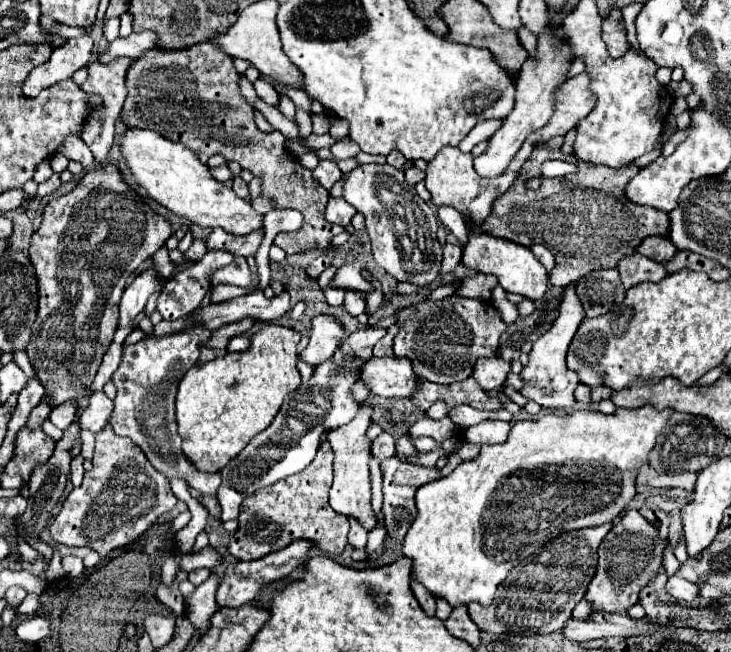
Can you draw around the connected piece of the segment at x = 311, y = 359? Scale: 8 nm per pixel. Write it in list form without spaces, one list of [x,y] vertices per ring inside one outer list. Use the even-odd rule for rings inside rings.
[[[316,315],[310,327],[308,347],[300,357],[312,367],[328,361],[344,337],[344,325],[334,315]]]

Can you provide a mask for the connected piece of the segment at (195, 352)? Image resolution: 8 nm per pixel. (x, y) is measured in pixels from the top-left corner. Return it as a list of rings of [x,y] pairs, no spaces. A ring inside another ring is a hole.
[[[195,311],[175,321],[163,320],[154,325],[153,336],[160,339],[142,339],[134,345],[128,345],[124,349],[122,363],[114,373],[114,385],[118,389],[112,411],[114,433],[130,437],[144,451],[148,461],[162,475],[166,475],[166,479],[184,479],[186,475],[198,473],[194,463],[182,453],[182,437],[178,435],[178,425],[174,419],[174,397],[178,383],[182,375],[198,361],[200,345],[212,337],[212,331],[202,329],[202,325],[190,325],[188,329],[180,331],[193,314]]]

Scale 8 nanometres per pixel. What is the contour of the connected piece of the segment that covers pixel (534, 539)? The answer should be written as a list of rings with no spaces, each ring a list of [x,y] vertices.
[[[646,405],[646,407],[638,407],[638,409],[616,409],[612,415],[606,415],[602,411],[572,411],[568,415],[554,415],[554,413],[546,413],[544,417],[536,419],[536,421],[516,421],[508,433],[508,439],[504,443],[496,443],[496,445],[480,445],[480,453],[470,459],[470,461],[462,461],[450,475],[440,477],[436,481],[430,481],[426,485],[422,485],[416,491],[416,507],[418,507],[418,515],[414,519],[414,525],[410,525],[406,539],[404,539],[404,547],[402,553],[406,557],[412,559],[414,567],[412,573],[414,577],[426,585],[426,589],[436,595],[446,599],[452,607],[456,605],[468,605],[470,601],[478,601],[482,605],[490,605],[496,593],[496,587],[506,579],[506,575],[510,573],[512,567],[516,567],[522,559],[530,557],[534,551],[538,551],[538,547],[546,545],[546,541],[572,531],[572,529],[582,529],[582,527],[596,527],[602,523],[612,521],[614,517],[618,517],[624,507],[634,499],[636,495],[636,477],[642,465],[648,463],[648,455],[654,449],[660,433],[668,427],[668,421],[672,417],[674,409],[654,409],[654,405]]]

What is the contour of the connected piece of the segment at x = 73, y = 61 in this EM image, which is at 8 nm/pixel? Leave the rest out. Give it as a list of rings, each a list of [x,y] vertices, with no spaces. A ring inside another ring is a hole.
[[[82,35],[82,37],[66,41],[66,45],[60,45],[58,49],[52,51],[52,57],[46,63],[38,65],[30,73],[30,77],[26,79],[22,87],[22,93],[26,97],[36,97],[42,89],[58,81],[70,79],[74,71],[88,65],[92,57],[92,49],[94,49],[94,41],[90,35]]]

